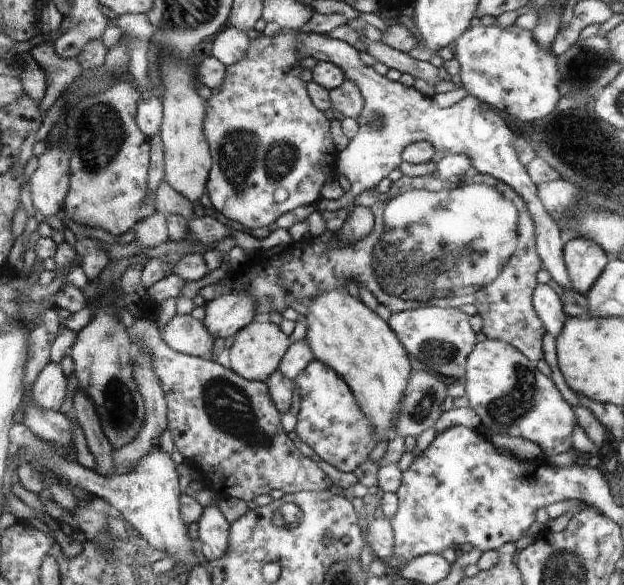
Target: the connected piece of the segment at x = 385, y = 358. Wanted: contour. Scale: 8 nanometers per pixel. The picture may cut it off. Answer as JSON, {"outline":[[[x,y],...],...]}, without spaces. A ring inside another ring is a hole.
{"outline":[[[349,287],[323,293],[317,299],[306,304],[309,307],[309,314],[303,316],[308,322],[308,332],[305,339],[310,344],[314,358],[321,361],[325,366],[331,367],[349,384],[358,405],[362,407],[362,411],[374,429],[377,443],[382,440],[389,442],[397,435],[395,428],[398,412],[401,410],[401,403],[415,362],[389,323],[381,319],[361,300],[357,300],[357,296],[353,298],[349,292]]]}

